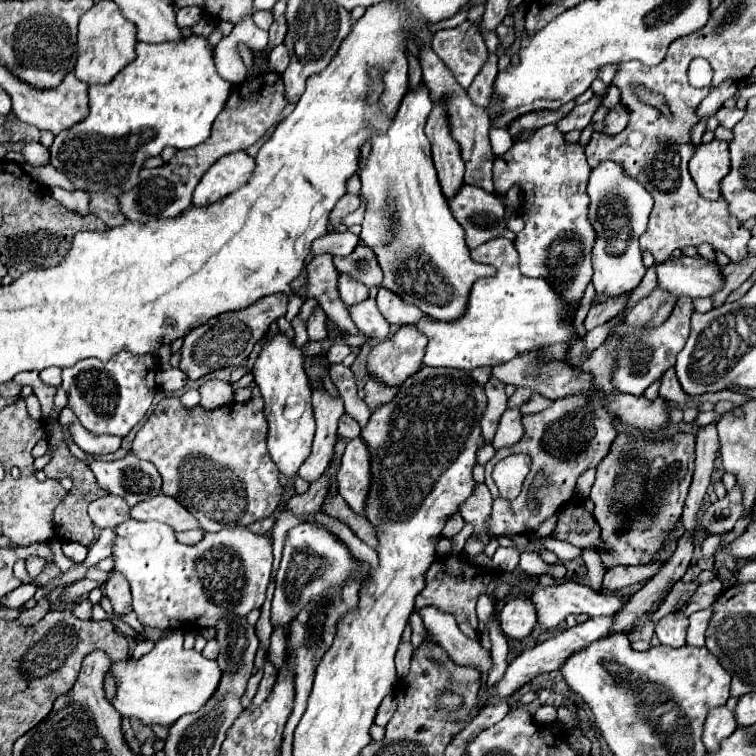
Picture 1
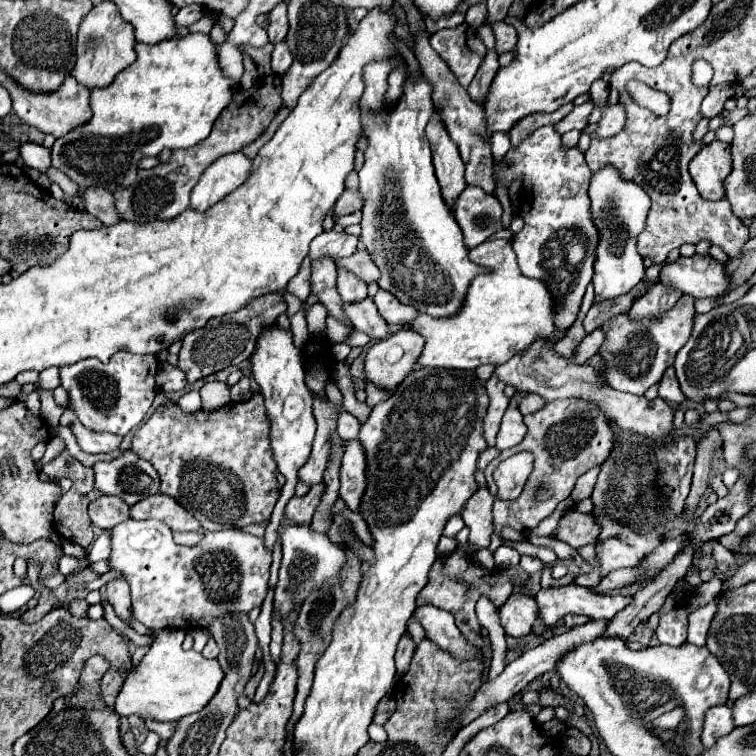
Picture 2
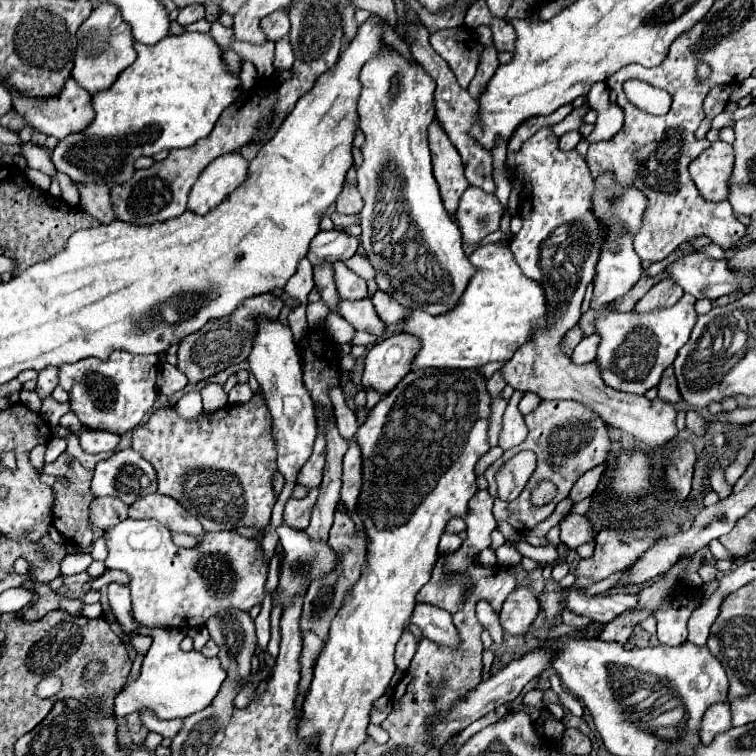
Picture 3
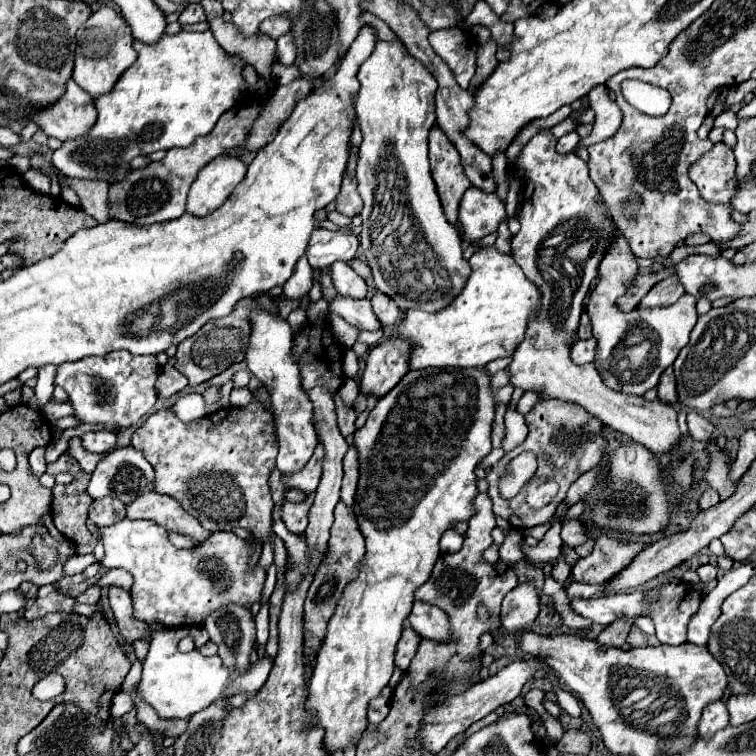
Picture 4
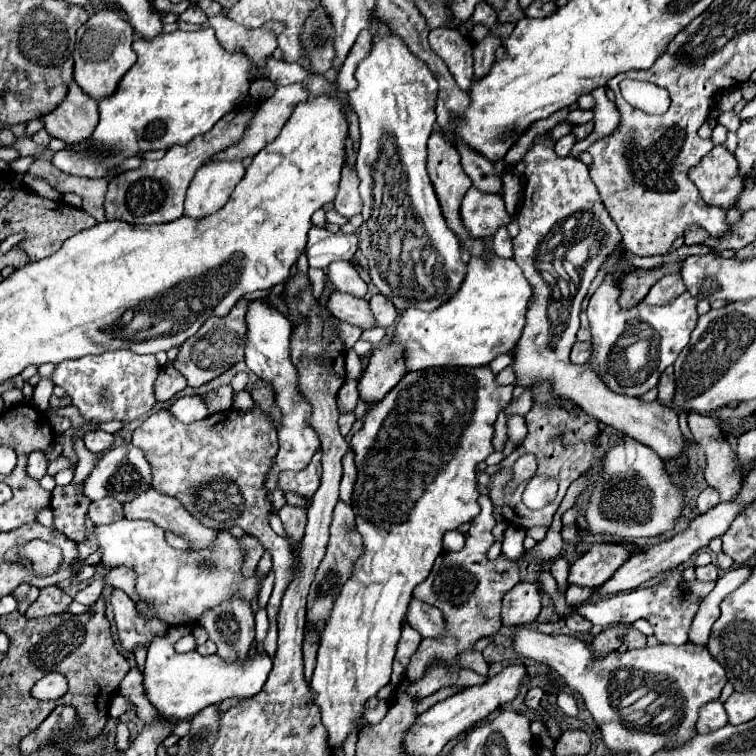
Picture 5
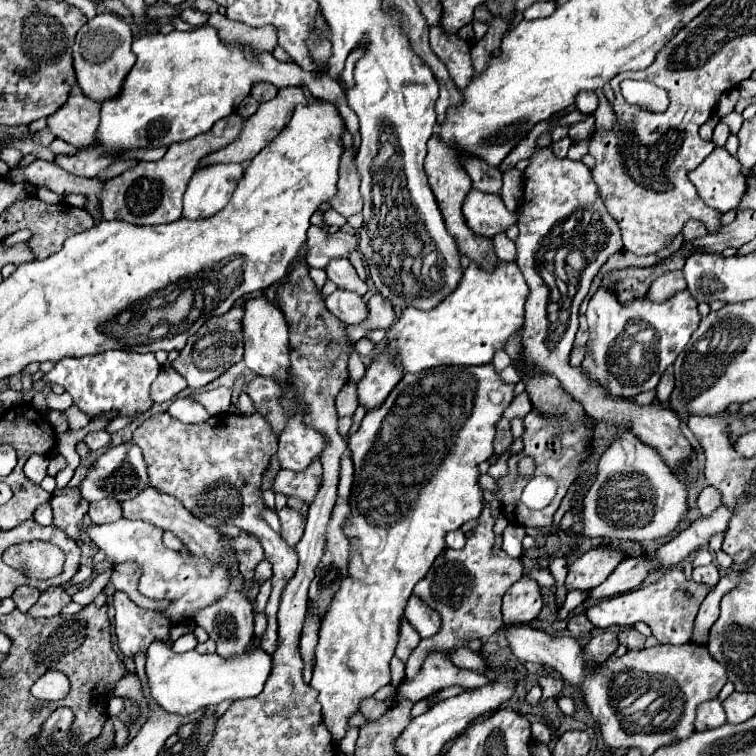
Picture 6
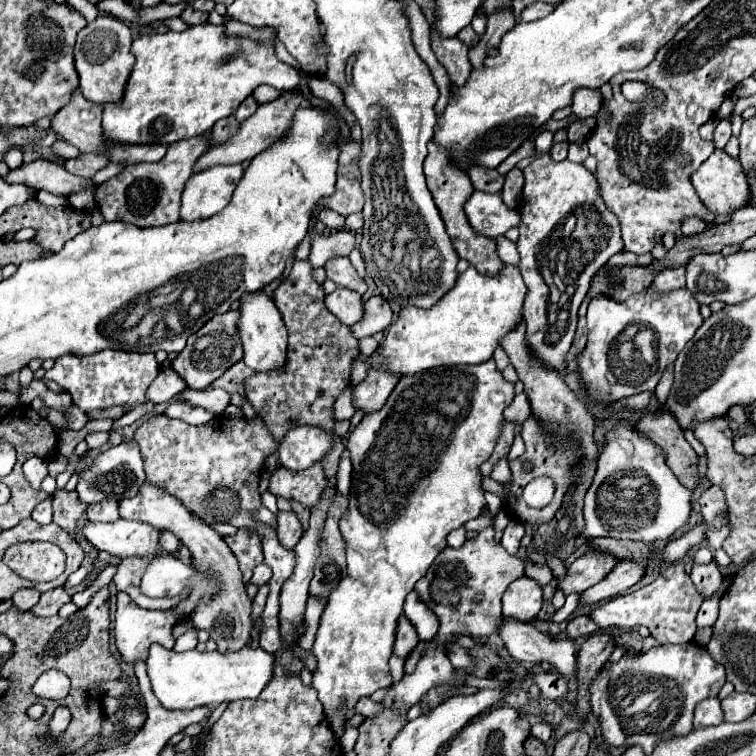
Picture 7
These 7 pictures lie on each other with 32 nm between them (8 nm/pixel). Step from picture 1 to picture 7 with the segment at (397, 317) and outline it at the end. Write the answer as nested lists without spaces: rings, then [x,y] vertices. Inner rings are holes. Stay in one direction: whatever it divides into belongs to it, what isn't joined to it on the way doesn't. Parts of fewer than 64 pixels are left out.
[[[372,296],[368,302],[364,302],[364,316],[360,322],[352,326],[352,332],[356,332],[356,338],[374,336],[376,332],[386,330],[390,324],[392,324],[390,304],[382,296]]]

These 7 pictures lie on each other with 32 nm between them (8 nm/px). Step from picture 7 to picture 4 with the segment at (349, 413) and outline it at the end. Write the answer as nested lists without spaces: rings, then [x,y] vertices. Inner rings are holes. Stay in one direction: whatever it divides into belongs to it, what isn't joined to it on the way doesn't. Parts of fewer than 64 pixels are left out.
[[[351,378],[346,379],[339,389],[341,398],[348,408],[353,408],[359,392],[358,384]]]

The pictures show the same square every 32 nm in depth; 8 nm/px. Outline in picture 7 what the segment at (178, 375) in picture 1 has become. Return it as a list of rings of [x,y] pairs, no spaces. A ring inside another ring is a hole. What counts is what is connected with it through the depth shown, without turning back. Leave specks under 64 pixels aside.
[[[166,366],[158,372],[156,380],[148,386],[148,400],[150,402],[168,402],[174,396],[178,396],[182,390],[186,388],[184,380],[180,380],[180,376],[176,376],[176,372]]]

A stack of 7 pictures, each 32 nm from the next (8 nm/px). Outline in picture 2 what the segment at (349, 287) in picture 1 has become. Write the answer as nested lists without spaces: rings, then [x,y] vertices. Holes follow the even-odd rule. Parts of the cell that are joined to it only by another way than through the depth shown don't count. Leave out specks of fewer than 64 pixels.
[[[338,266],[336,270],[338,270],[338,284],[336,286],[338,286],[338,292],[344,302],[360,302],[368,296],[366,284],[358,276],[344,270],[342,266]]]

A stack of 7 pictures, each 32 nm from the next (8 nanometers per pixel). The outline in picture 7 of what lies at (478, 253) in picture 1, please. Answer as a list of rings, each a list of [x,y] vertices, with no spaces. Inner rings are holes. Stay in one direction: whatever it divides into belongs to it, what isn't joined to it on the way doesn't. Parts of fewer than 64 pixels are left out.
[[[470,266],[434,306],[426,310],[418,306],[402,308],[396,322],[388,328],[382,348],[368,358],[368,364],[402,378],[436,366],[486,362],[492,358],[504,332],[510,332],[520,322],[524,296],[526,288],[518,268],[504,266],[500,276],[480,276]]]

